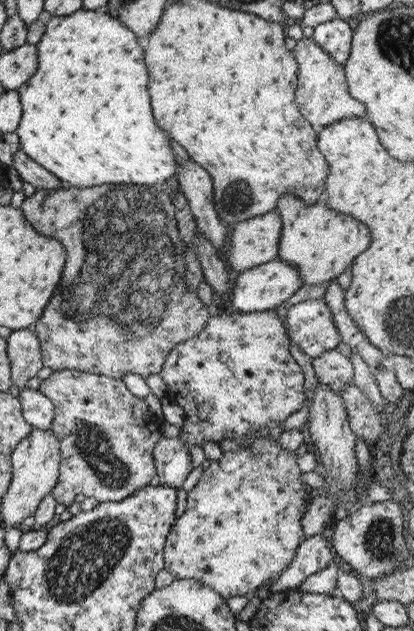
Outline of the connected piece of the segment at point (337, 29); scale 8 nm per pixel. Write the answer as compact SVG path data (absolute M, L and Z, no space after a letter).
M335 18L327 22L321 22L313 28L312 39L323 49L339 66L344 65L350 52L352 31L349 25Z

